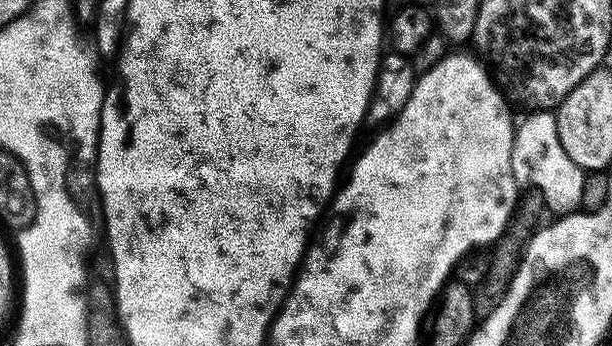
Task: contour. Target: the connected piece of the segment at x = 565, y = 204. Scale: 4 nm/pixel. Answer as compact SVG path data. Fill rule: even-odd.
M553 110L535 111L525 116L526 120L512 131L512 169L529 186L543 194L545 206L554 213L573 213L581 208L581 194L587 172L582 170L568 153L564 153L564 145L560 145L558 121Z

